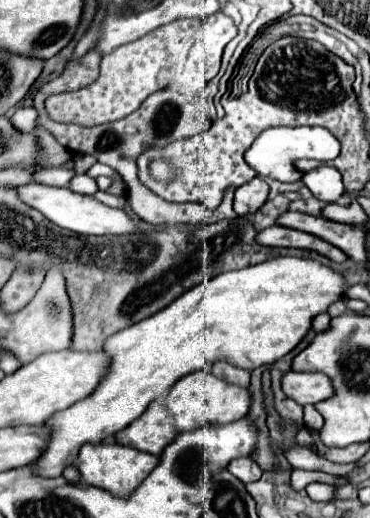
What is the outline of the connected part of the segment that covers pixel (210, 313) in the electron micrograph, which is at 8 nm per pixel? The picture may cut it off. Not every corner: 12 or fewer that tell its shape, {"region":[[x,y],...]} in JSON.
{"region":[[320,261],[202,281],[106,343],[110,367],[38,475],[138,419],[218,359],[282,359],[344,299]]}

